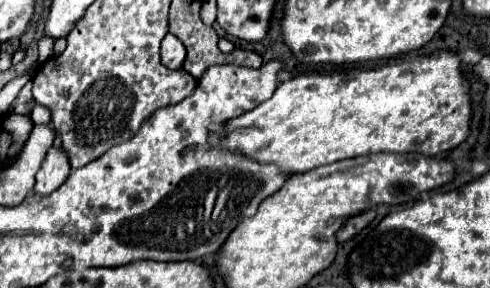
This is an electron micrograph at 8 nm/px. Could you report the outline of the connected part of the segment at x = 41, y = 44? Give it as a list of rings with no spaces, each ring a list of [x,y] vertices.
[[[43,36],[37,43],[39,51],[37,63],[41,65],[44,61],[47,61],[50,57],[54,56],[54,40],[49,36]]]

